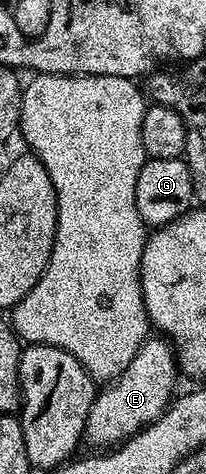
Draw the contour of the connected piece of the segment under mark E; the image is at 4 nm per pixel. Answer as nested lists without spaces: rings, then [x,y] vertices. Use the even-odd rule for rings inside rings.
[[[147,339],[139,347],[137,354],[133,354],[133,362],[125,366],[123,373],[117,379],[110,381],[104,387],[107,388],[104,392],[102,389],[96,395],[83,431],[88,445],[96,444],[99,450],[118,446],[166,412],[168,404],[177,392],[175,389],[177,361],[174,347],[166,339],[158,339]]]

